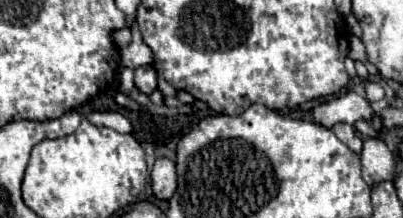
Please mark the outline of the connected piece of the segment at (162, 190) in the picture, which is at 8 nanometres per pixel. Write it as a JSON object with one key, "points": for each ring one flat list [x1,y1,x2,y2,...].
{"points":[[159,158,151,170,151,188,159,200,169,200,177,190,175,164,167,158]]}

